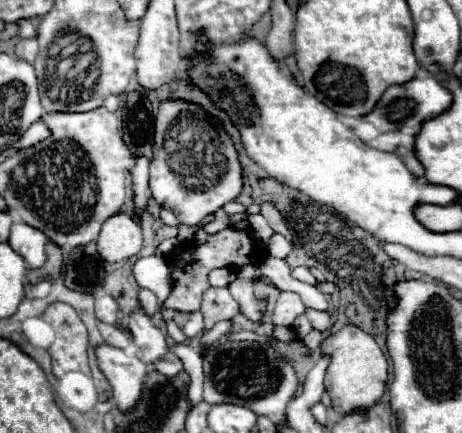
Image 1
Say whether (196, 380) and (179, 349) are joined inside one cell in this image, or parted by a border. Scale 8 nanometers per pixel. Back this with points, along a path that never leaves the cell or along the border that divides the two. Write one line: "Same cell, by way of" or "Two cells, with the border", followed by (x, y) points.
Same cell, by way of (194, 373)

